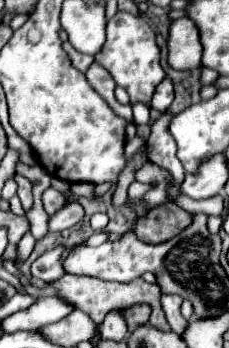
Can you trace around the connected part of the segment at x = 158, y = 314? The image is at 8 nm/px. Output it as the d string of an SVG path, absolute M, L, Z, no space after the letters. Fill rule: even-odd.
M62 275L58 281L54 281L50 285L58 289L58 297L68 297L68 301L72 301L72 305L76 305L76 309L86 311L96 323L100 323L106 317L106 313L112 309L128 309L136 303L148 303L152 307L152 327L156 327L160 331L170 331L170 325L168 325L162 305L160 305L160 287L146 283L142 277L138 277L130 283L110 283L110 281L100 281L100 279L86 277L86 275Z

